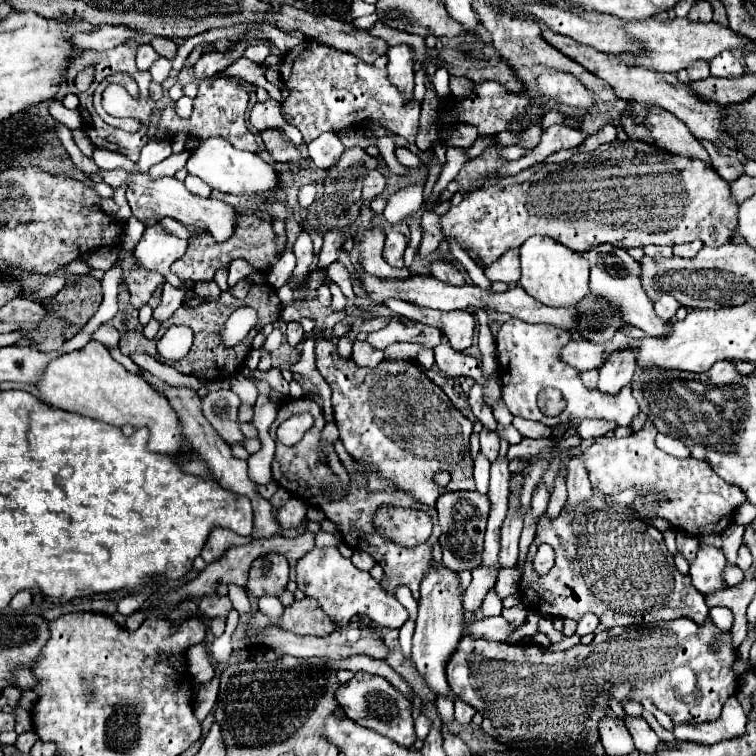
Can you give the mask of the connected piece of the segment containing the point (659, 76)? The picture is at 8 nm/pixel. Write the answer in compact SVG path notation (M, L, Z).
M543 30L543 40L549 42L553 48L557 48L559 52L563 52L565 56L569 56L571 60L579 62L583 68L587 68L589 72L593 72L595 76L603 78L619 98L625 100L635 100L635 102L653 102L669 112L673 112L679 120L683 120L687 124L687 128L691 130L691 134L697 140L709 140L709 142L723 142L731 148L735 148L735 142L719 128L721 116L723 116L723 108L719 104L709 104L709 102L701 102L699 98L695 98L695 94L691 94L687 84L681 84L677 80L675 74L667 74L667 72L655 72L655 70L645 70L645 68L637 68L637 66L625 66L621 62L613 62L613 58L605 58L605 54L597 52L595 48L589 48L585 44L573 42L567 36L555 34L551 30Z

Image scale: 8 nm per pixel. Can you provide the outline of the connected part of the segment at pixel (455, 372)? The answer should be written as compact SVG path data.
M441 342L439 346L435 346L433 352L435 352L435 364L439 366L439 370L443 374L447 374L447 376L471 376L479 384L483 382L479 360L475 360L459 350L451 350L451 346L447 346L447 342Z

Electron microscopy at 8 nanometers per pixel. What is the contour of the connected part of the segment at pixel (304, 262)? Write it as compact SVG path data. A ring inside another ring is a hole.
M301 230L293 248L295 248L295 256L297 256L297 266L293 270L293 276L303 278L311 272L311 266L309 266L311 260L313 260L313 240L311 240L311 236L305 230Z

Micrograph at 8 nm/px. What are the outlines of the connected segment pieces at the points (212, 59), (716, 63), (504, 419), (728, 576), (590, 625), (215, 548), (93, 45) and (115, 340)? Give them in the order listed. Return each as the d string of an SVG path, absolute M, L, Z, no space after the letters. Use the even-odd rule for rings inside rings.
M241 42L235 50L231 50L231 52L227 52L227 54L221 54L221 52L203 54L203 56L197 60L197 64L193 66L195 78L203 80L203 78L211 78L211 76L219 74L225 66L229 66L233 60L237 60L237 58L243 56L243 48L245 48L245 46L247 46L247 44Z
M729 50L715 56L709 64L711 64L711 74L717 78L737 78L745 72L745 66Z
M503 400L493 409L493 415L498 425L508 426L512 423L513 415L509 412Z
M727 562L723 577L729 587L733 587L735 585L738 585L743 580L744 573L737 566L731 566L731 564Z
M585 614L585 616L579 620L579 624L577 624L577 634L579 634L579 636L591 634L591 632L597 630L597 626L599 626L599 618L597 618L595 614Z
M217 528L213 530L213 534L209 536L201 556L205 560L205 564L211 564L215 560L219 560L231 546L239 546L239 544L247 544L251 538L243 538L231 530L225 530L225 528Z
M97 26L97 30L87 32L87 34L75 34L73 36L73 46L77 48L91 48L91 50L105 50L113 48L125 40L135 36L131 28L125 26Z
M103 324L99 330L93 332L95 340L101 340L109 350L115 350L119 346L119 338L121 334L117 332L117 328L113 328L111 324Z

